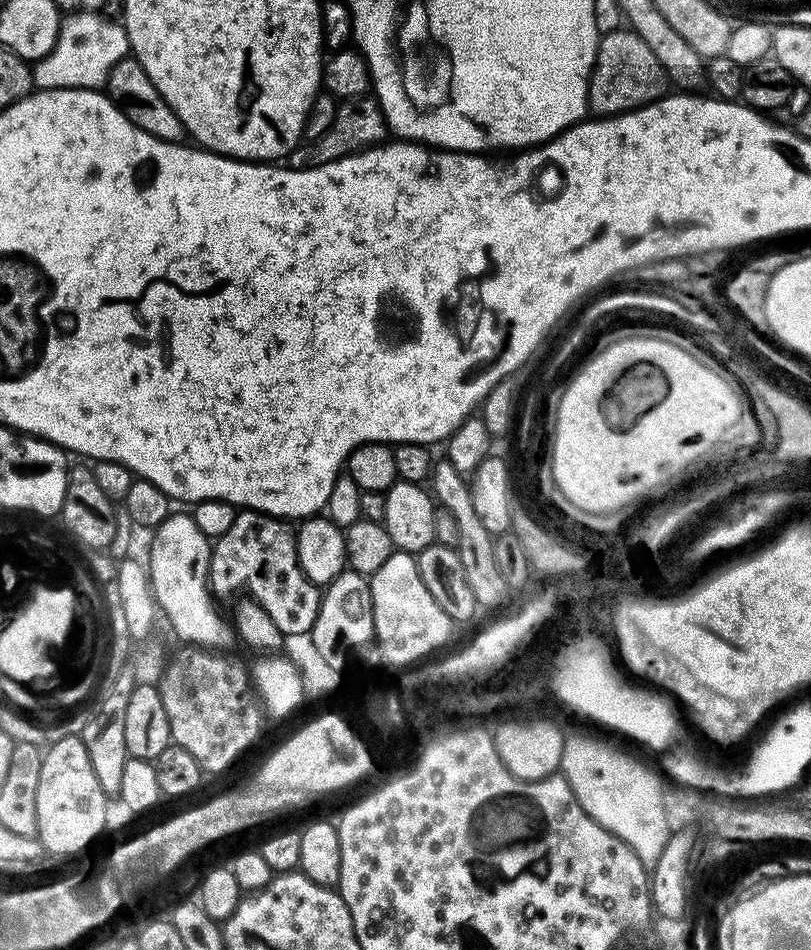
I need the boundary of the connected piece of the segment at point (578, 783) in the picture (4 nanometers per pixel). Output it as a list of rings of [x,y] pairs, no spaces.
[[[569,735],[564,741],[558,772],[570,786],[582,810],[586,810],[586,814],[594,818],[594,822],[598,822],[622,842],[630,846],[636,845],[644,860],[655,860],[660,850],[660,834],[664,832],[662,828],[666,827],[666,820],[669,817],[669,814],[661,811],[662,801],[659,792],[666,784],[659,771],[651,772],[642,761],[635,760],[630,753],[623,752],[612,744],[603,744],[600,740],[587,740],[584,736]]]

